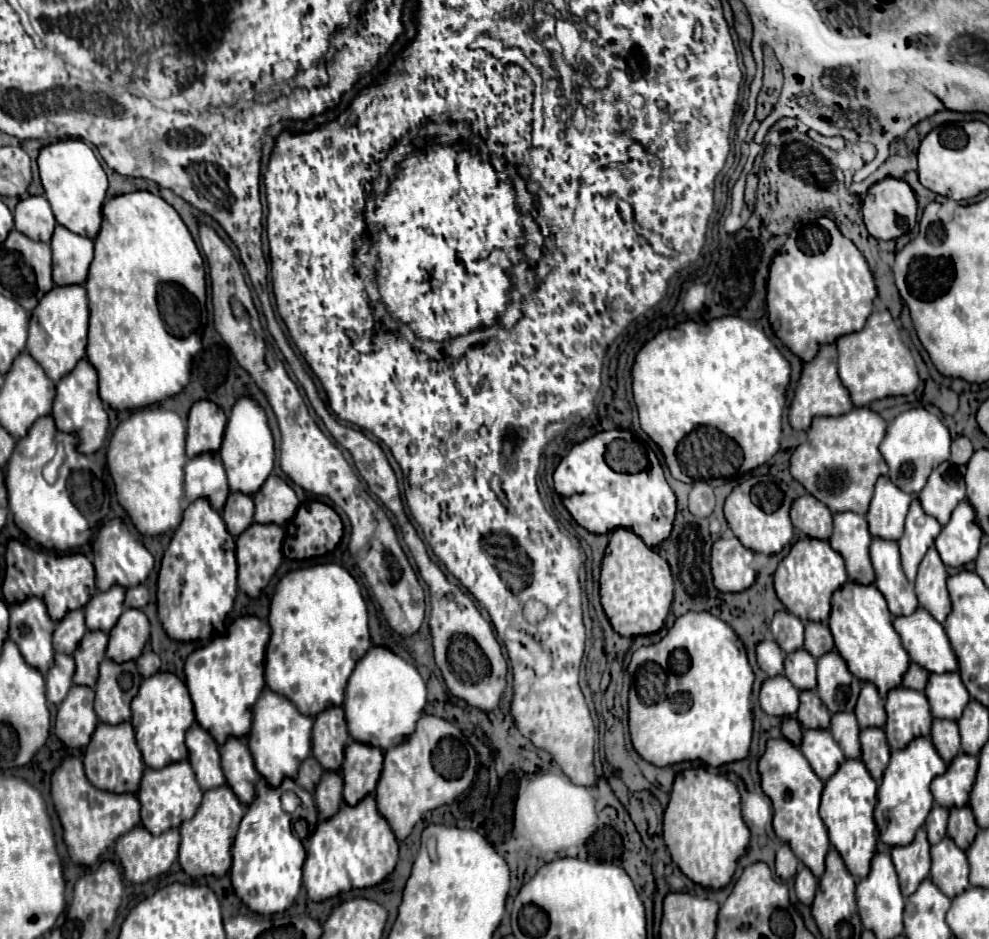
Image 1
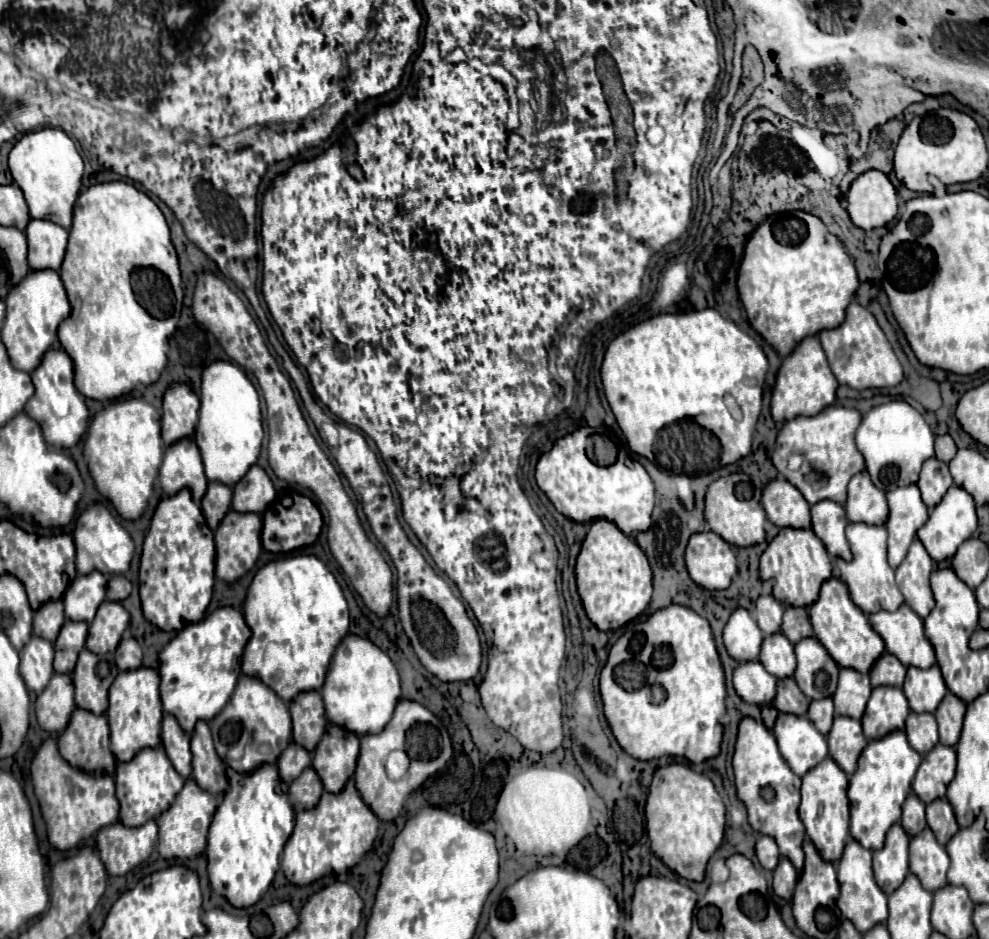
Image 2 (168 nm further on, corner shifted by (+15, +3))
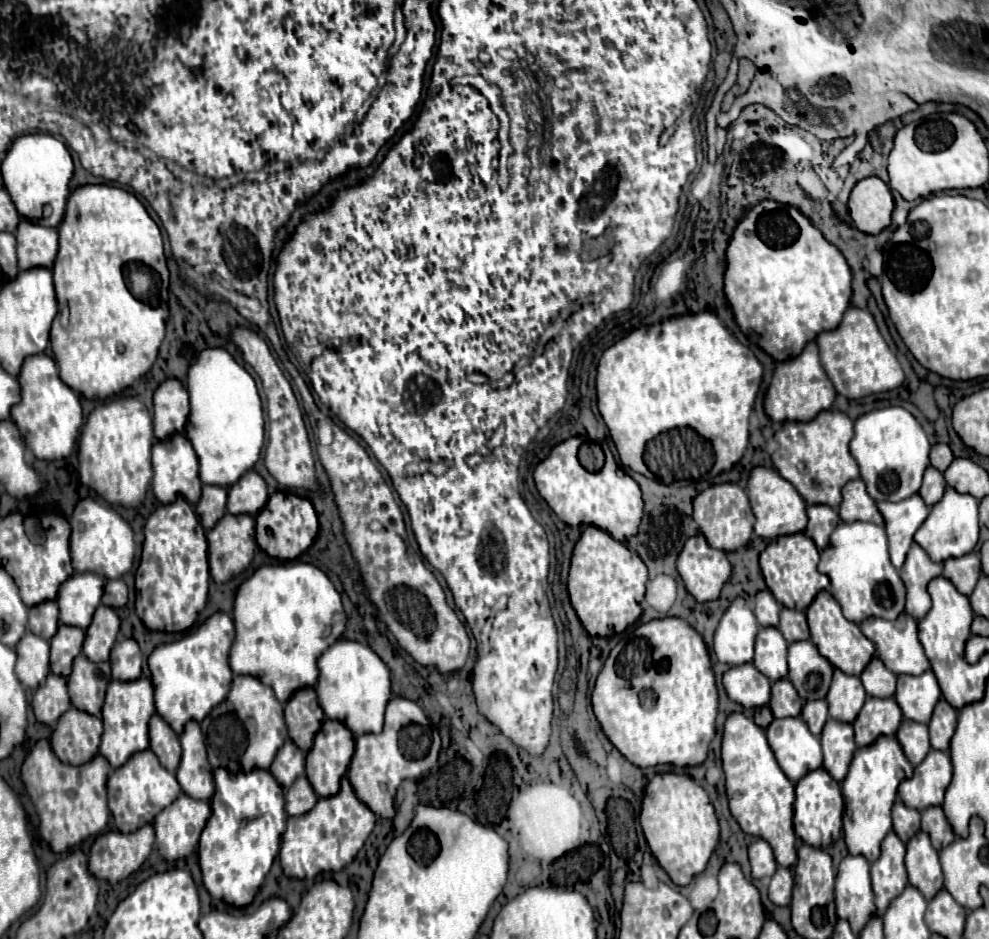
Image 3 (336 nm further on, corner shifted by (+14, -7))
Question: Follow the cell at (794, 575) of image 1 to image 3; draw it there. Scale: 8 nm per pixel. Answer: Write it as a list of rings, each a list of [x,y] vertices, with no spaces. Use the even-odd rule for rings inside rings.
[[[803,532],[775,538],[761,552],[761,572],[767,582],[767,588],[777,598],[777,602],[795,610],[807,610],[817,592],[829,588],[829,578],[819,574],[817,562],[819,562],[819,550],[815,542]]]

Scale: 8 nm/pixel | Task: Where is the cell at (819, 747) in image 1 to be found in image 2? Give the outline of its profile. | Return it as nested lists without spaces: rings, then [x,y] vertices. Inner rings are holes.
[[[780,714],[772,734],[776,736],[780,754],[798,776],[804,776],[828,756],[826,736],[820,736],[806,716]]]

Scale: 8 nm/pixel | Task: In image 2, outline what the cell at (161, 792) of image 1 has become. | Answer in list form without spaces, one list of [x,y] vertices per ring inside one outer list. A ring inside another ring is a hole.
[[[162,746],[140,750],[130,762],[118,762],[116,766],[116,798],[120,802],[120,822],[124,826],[140,826],[160,816],[172,806],[172,800],[184,786],[184,778],[172,768]]]

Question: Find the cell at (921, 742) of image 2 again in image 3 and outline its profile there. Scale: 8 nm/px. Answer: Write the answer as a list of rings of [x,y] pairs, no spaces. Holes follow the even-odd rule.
[[[901,720],[901,730],[897,730],[895,738],[901,742],[901,748],[905,750],[905,756],[909,758],[909,762],[913,762],[913,766],[921,764],[925,754],[931,750],[927,724]]]

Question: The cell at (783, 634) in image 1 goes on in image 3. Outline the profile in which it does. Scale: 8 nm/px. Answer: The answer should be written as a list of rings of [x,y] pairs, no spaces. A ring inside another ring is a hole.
[[[761,590],[755,596],[755,616],[761,626],[777,626],[781,604],[773,598],[769,590]]]

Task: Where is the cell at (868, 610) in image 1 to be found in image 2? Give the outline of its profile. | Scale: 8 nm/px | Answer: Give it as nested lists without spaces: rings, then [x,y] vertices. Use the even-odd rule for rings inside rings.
[[[830,578],[822,584],[818,600],[808,608],[808,616],[814,628],[814,636],[824,644],[828,654],[842,666],[868,674],[868,668],[876,664],[880,652],[886,650],[880,634],[868,624],[868,616],[852,602],[848,586],[840,578]]]

